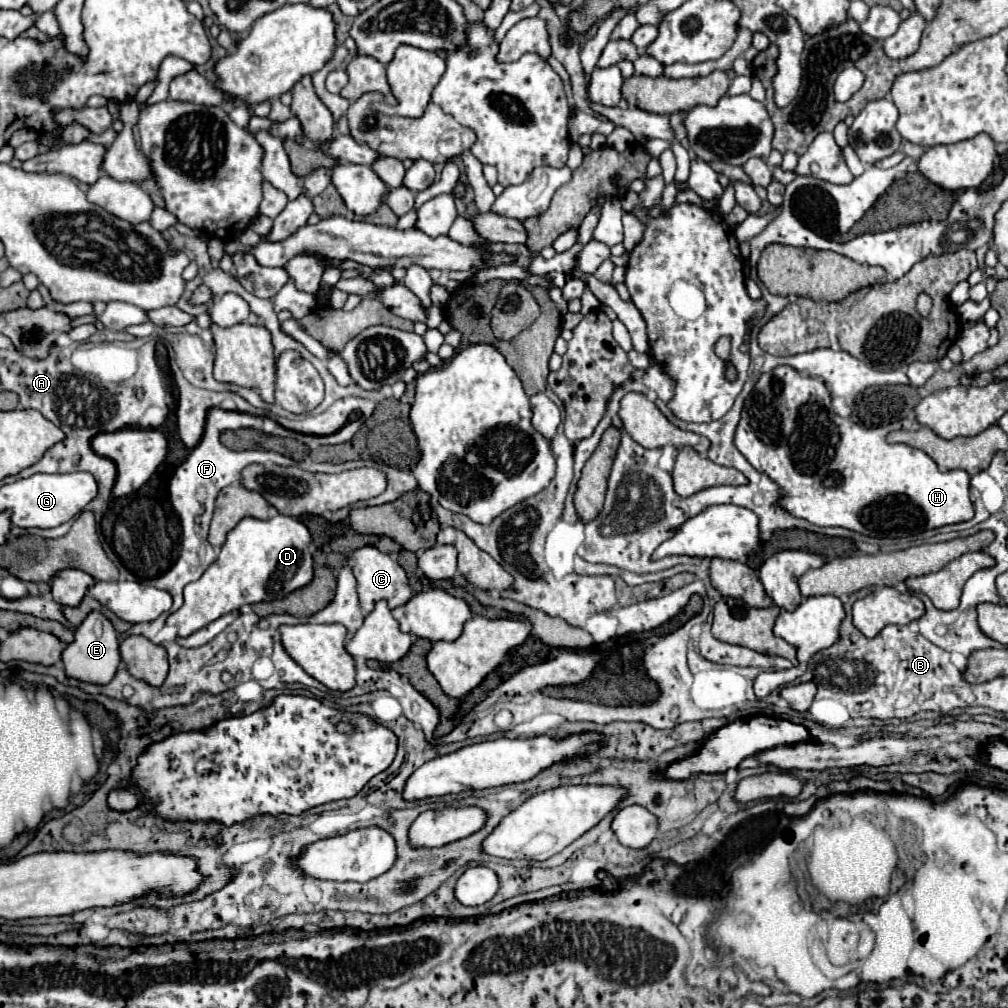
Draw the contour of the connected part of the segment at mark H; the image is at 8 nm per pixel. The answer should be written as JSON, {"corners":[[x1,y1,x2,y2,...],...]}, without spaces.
{"corners":[[776,366,758,378,750,398,744,402,734,432,734,446,760,474,778,484,778,506,816,526,840,526,864,536,900,538,970,520,974,516,968,496,970,476,964,470,940,472,936,462,922,450,906,444,888,444,886,434,890,430,894,430,892,424,864,428,850,418,838,416,830,408,830,392,822,380,800,376,790,366]]}

